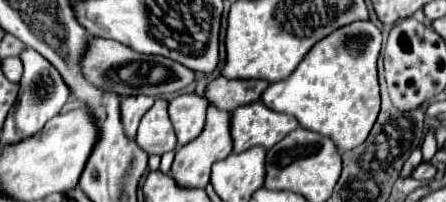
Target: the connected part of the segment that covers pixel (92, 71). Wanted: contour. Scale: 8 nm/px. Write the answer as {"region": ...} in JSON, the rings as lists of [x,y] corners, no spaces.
{"region":[[[89,38],[83,62],[81,62],[83,76],[95,84],[101,86],[101,90],[111,90],[119,96],[135,96],[135,94],[147,94],[147,96],[167,96],[175,94],[179,90],[185,90],[193,80],[195,74],[187,70],[185,66],[179,66],[179,62],[171,62],[169,58],[161,56],[149,56],[131,50],[129,46],[123,46],[115,40],[105,38]]]}

